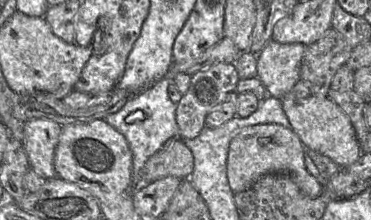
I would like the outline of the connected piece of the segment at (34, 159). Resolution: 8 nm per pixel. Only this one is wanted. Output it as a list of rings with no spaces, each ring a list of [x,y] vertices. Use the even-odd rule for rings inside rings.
[[[30,119],[24,122],[23,147],[29,168],[44,179],[56,176],[54,155],[62,126],[48,119]]]

